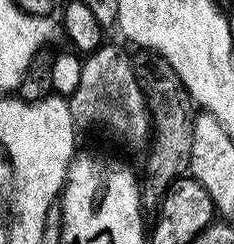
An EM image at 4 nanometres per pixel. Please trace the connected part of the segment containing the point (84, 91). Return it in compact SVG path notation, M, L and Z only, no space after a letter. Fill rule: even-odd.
M104 45L83 59L81 82L69 97L69 102L71 116L80 128L100 127L127 147L146 148L152 138L147 102L137 85L137 77L133 73L128 52L123 52L119 47Z

